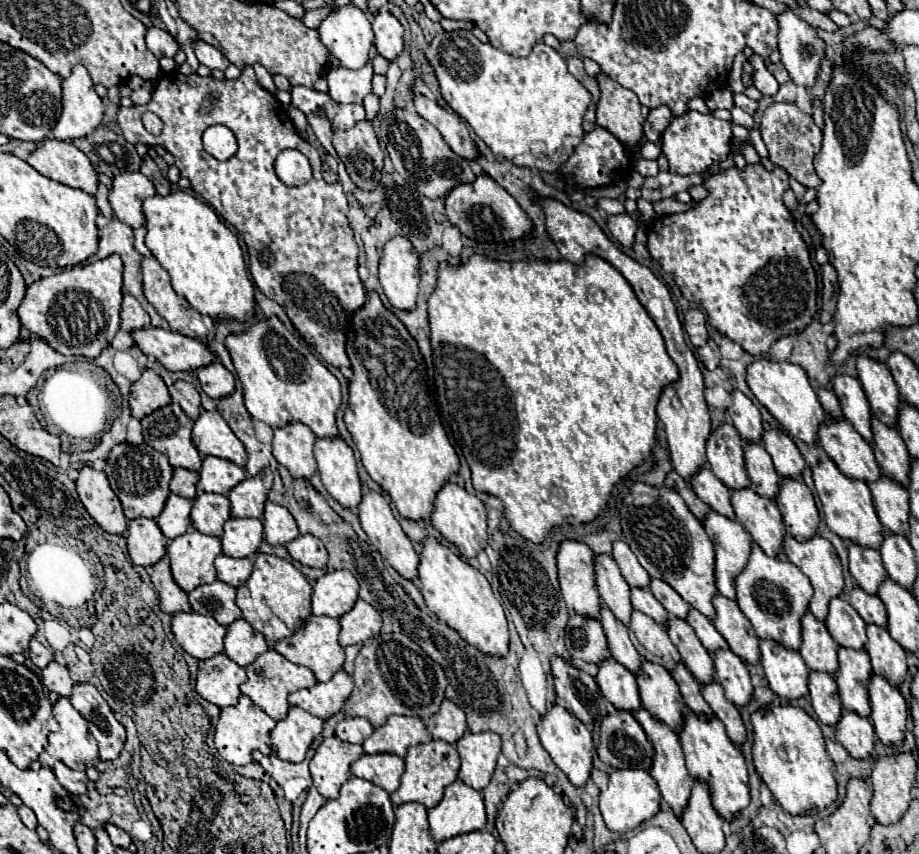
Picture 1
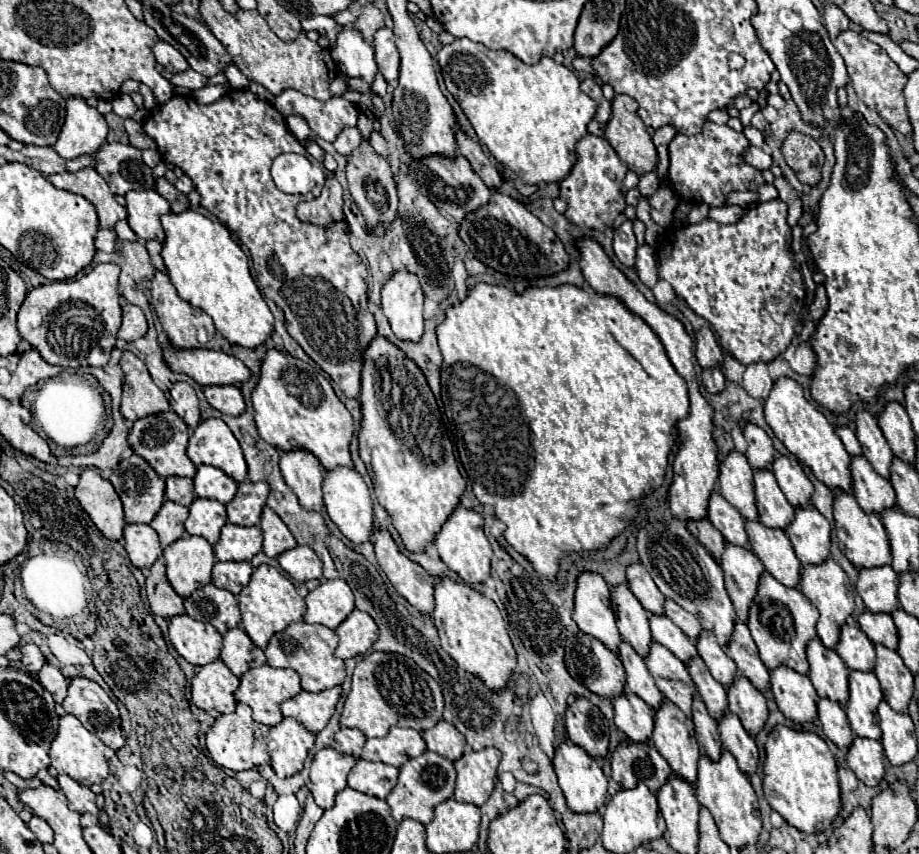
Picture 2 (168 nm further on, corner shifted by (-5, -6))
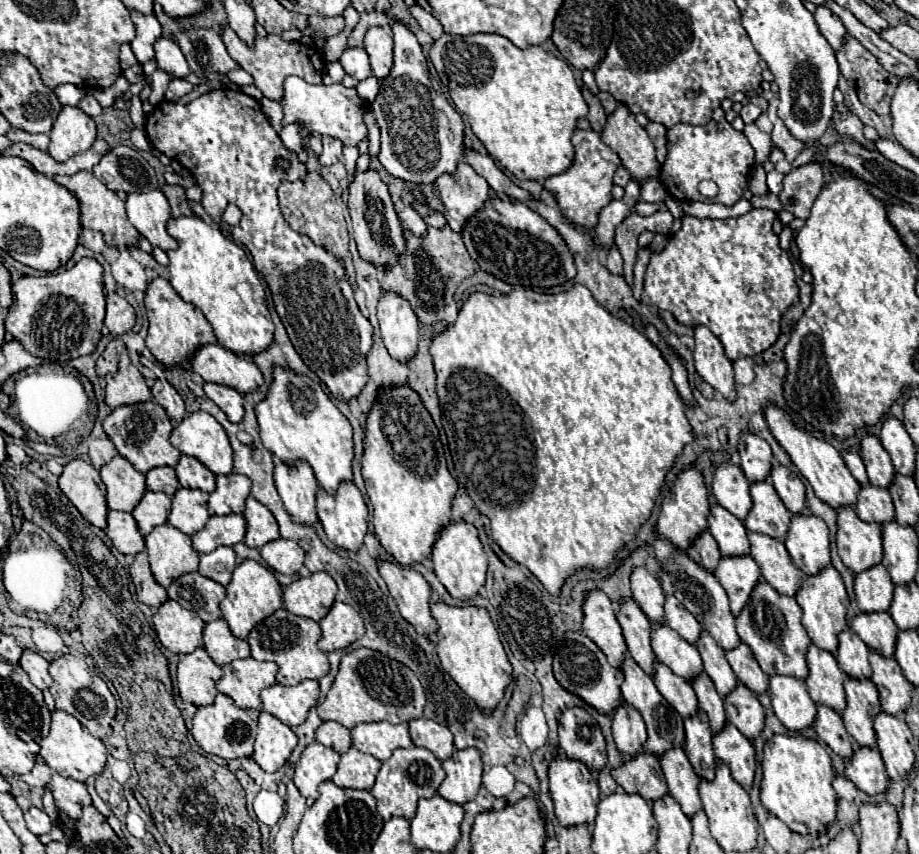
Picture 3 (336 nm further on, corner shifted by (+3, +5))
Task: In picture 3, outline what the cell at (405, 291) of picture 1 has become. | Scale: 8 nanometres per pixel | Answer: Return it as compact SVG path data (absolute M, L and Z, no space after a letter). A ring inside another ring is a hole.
M389 290L377 304L377 318L389 354L401 362L413 358L419 340L419 320L411 304L403 296L397 296L397 292Z

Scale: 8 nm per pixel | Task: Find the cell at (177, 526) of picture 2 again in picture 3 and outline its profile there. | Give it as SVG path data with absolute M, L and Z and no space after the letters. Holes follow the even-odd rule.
M145 492L141 502L133 510L133 518L137 520L139 532L147 536L155 526L165 524L171 508L171 498L165 492Z

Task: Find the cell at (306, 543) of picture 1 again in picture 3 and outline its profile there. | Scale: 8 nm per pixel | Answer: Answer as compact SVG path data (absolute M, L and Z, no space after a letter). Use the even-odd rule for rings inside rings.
M271 540L261 548L261 556L265 562L281 574L297 574L305 562L305 552L295 540Z

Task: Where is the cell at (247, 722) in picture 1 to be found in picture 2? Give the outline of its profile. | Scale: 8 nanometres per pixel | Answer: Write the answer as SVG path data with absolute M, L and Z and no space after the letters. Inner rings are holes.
M237 703L237 709L233 713L219 715L215 719L211 729L205 733L205 745L207 745L211 759L219 767L225 767L225 769L231 769L231 771L245 771L245 769L253 769L253 767L269 763L267 733L269 733L267 725L253 721L249 705Z

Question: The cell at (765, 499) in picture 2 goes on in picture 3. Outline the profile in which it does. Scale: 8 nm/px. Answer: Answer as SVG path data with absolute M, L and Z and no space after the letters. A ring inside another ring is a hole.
M769 480L751 482L751 498L753 498L753 508L745 518L745 528L751 532L769 534L773 538L783 540L789 528L791 512L777 496L773 484L769 484Z

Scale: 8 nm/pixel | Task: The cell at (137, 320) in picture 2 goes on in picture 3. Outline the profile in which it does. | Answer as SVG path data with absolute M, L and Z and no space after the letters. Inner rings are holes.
M107 292L107 316L105 316L105 326L113 336L121 336L129 332L135 326L135 310L131 304L117 296L117 292Z

